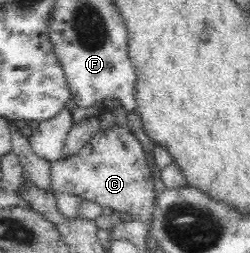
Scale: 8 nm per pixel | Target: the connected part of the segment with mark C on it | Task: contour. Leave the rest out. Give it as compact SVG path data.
M127 126L99 130L76 154L50 162L50 172L51 189L129 213L151 228L156 207L154 179L141 143Z

